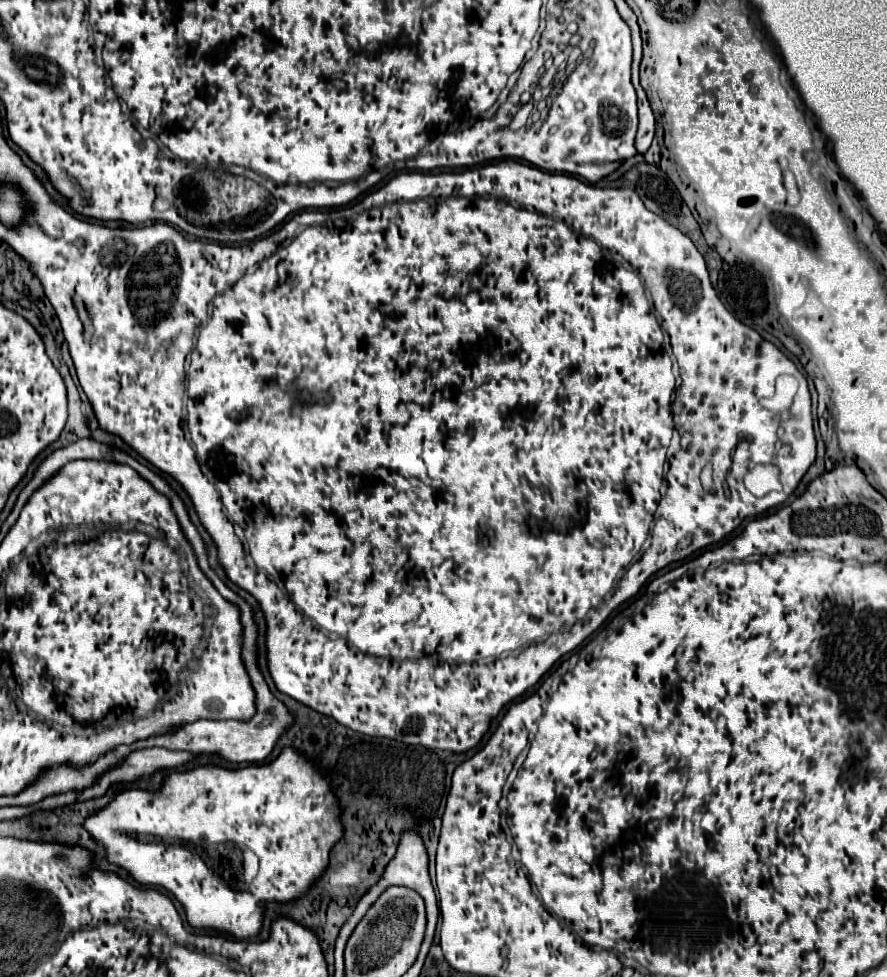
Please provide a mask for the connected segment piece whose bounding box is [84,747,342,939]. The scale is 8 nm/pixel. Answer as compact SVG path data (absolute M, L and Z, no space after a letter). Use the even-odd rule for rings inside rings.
M290 747L274 761L260 767L224 769L216 765L199 765L186 773L172 773L158 793L122 791L102 811L88 817L84 827L94 839L104 843L108 859L128 869L138 883L158 885L174 893L184 905L192 927L230 931L238 939L248 939L258 935L262 927L264 911L258 905L260 901L292 901L324 873L328 867L328 853L342 837L338 817L340 809L330 791L328 777ZM222 845L236 849L212 849ZM244 849L258 855L258 873L248 881L244 879L242 869Z

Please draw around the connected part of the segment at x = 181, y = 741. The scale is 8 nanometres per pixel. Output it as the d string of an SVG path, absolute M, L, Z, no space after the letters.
M212 573L210 581L216 585L216 589L222 593L222 597L226 597L228 601L240 605L240 613L242 613L242 625L244 625L244 649L242 649L242 657L244 657L244 665L252 677L252 685L256 689L256 715L246 723L246 721L196 721L192 725L182 727L180 731L172 733L172 735L160 735L160 737L150 737L144 741L136 741L132 745L122 745L118 747L118 755L122 755L126 759L128 753L138 751L138 749L148 749L148 747L166 747L172 751L190 751L190 753L210 753L210 755L218 755L226 761L232 763L258 763L264 761L266 757L272 755L276 741L280 739L280 735L292 725L294 715L288 711L288 707L276 699L262 675L262 671L258 669L258 625L254 621L254 609L250 603L246 603L238 593L234 593L222 579L218 573Z

